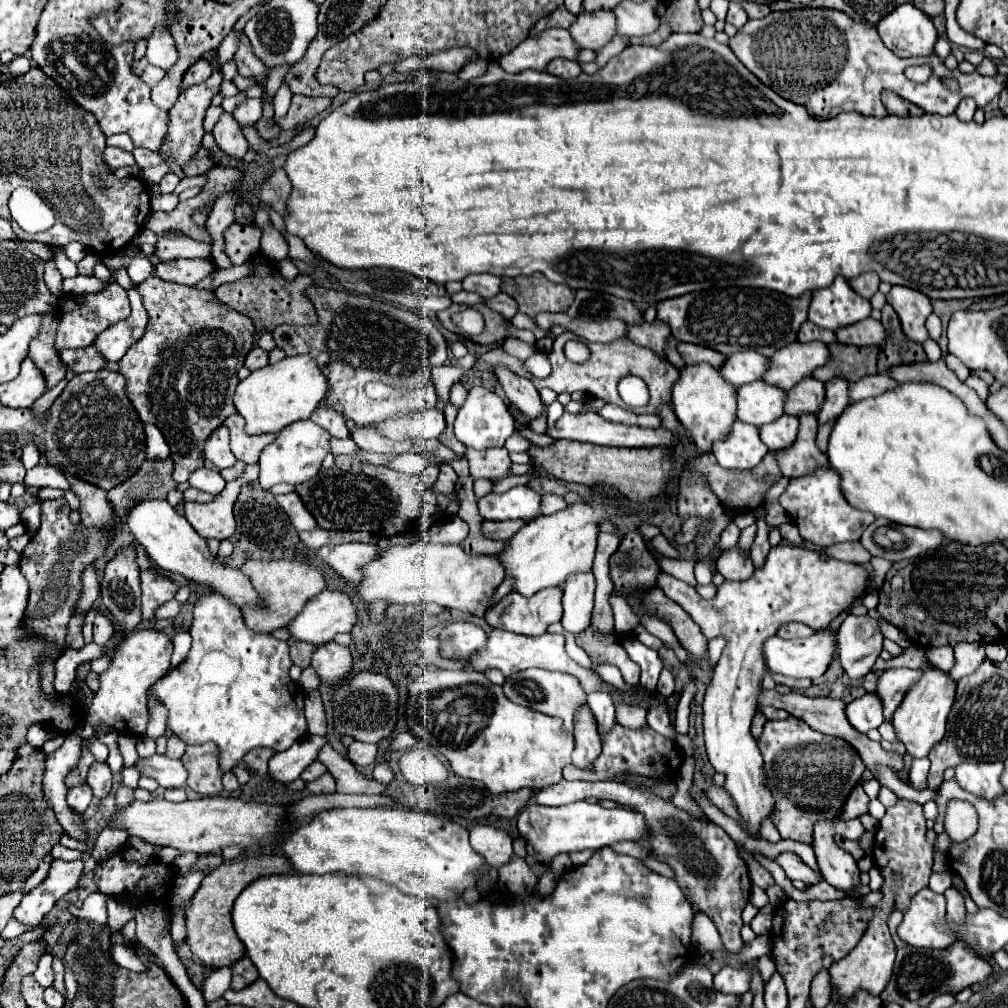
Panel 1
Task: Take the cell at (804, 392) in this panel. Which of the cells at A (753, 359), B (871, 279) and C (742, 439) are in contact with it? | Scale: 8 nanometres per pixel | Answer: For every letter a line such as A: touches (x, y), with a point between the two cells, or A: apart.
A: apart
B: apart
C: apart

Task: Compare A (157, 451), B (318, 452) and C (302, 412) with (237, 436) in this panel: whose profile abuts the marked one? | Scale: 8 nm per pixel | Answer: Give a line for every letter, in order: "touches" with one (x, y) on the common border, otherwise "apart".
A: apart
B: touches (264, 447)
C: touches (248, 433)

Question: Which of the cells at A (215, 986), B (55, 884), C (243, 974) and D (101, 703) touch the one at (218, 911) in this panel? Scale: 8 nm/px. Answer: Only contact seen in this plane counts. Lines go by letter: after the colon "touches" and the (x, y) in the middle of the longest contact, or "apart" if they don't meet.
A: touches (220, 967)
B: apart
C: touches (237, 960)
D: apart

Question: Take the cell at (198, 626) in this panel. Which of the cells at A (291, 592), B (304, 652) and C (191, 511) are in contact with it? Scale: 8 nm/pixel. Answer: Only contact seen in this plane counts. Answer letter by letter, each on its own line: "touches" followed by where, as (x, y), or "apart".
A: touches (249, 628)
B: touches (289, 655)
C: apart

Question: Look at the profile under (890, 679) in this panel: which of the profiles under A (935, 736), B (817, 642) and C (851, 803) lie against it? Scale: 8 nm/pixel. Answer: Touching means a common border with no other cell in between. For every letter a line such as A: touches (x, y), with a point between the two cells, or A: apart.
A: touches (903, 696)
B: apart
C: apart

